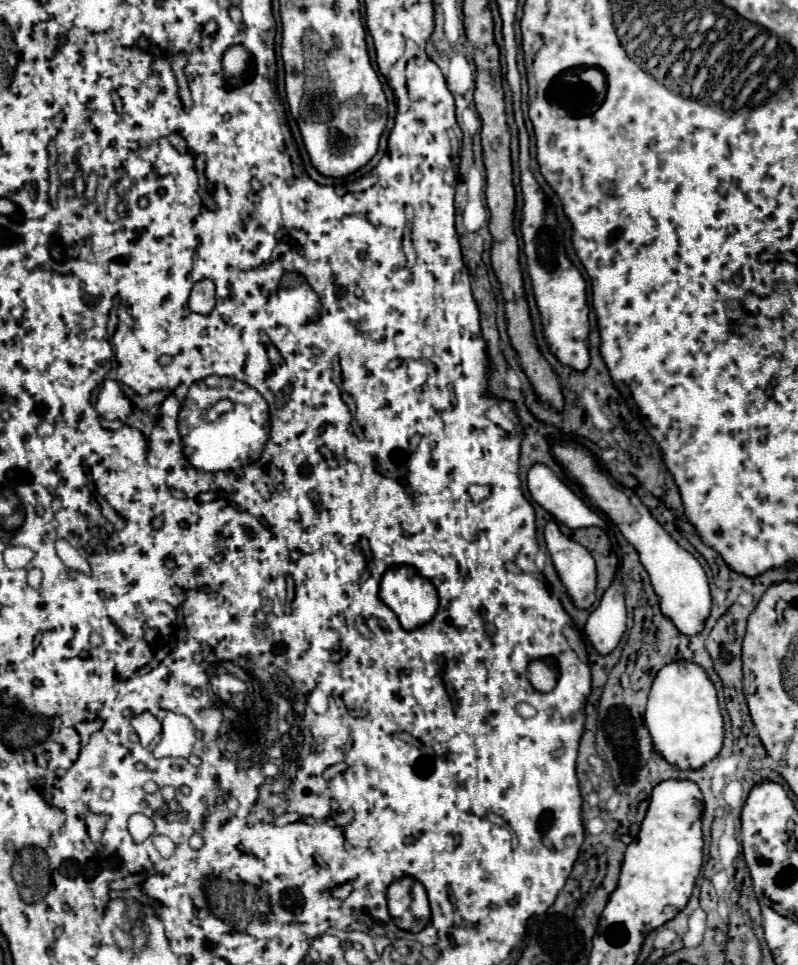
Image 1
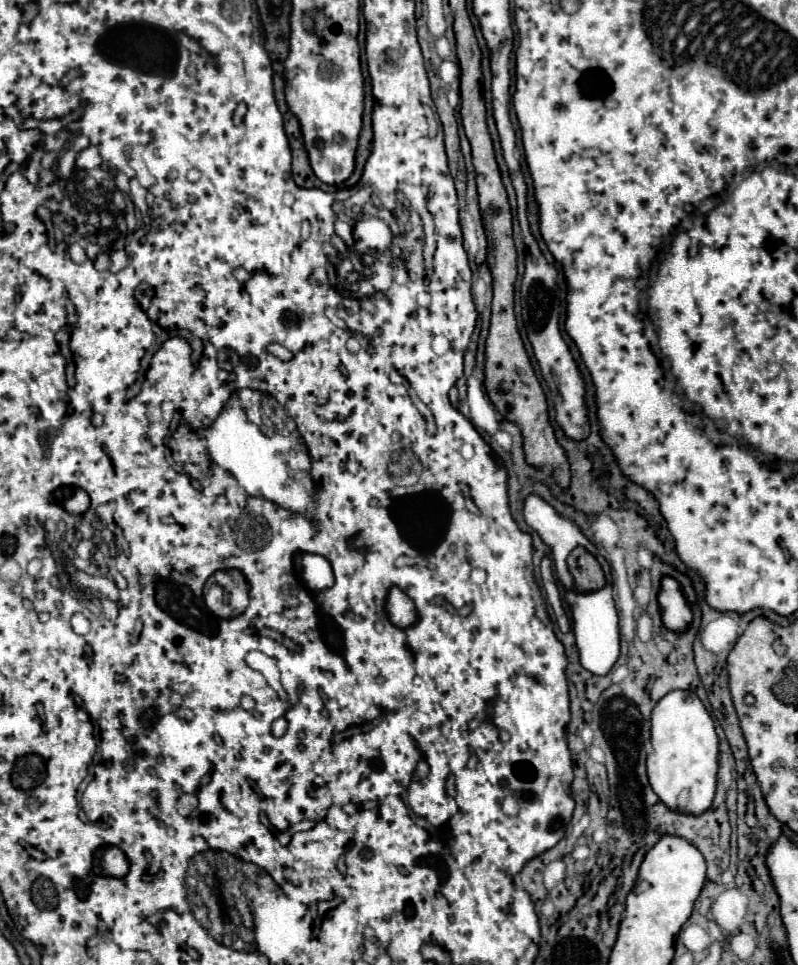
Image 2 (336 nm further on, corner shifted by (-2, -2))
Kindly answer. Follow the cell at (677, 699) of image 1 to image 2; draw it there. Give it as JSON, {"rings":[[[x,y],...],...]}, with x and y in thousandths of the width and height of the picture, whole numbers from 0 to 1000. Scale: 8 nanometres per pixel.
{"rings":[[[843,715],[818,734],[818,779],[811,783],[811,804],[818,821],[843,841],[878,846],[888,839],[898,819],[901,767],[893,746],[866,715]]]}

